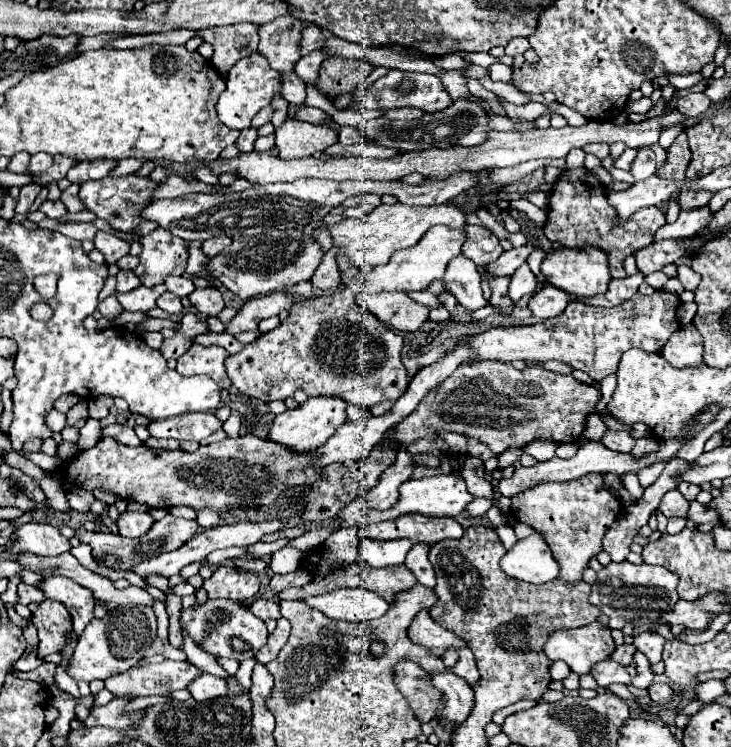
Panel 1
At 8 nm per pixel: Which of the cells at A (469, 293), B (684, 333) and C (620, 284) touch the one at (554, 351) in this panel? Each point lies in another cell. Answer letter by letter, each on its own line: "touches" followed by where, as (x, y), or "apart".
A: apart
B: touches (668, 339)
C: touches (600, 306)

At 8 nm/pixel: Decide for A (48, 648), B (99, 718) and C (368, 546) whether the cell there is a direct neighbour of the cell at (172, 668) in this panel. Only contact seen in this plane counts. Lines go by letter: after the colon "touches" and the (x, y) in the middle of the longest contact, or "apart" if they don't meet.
A: apart
B: touches (121, 697)
C: apart

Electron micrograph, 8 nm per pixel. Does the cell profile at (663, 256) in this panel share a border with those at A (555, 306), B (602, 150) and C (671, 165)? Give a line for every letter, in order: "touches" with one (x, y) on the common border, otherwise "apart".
A: apart
B: apart
C: apart

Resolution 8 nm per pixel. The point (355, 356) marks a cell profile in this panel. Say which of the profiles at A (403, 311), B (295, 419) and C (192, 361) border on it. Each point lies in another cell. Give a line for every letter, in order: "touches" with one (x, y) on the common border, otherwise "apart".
A: touches (376, 317)
B: touches (331, 396)
C: touches (226, 369)

